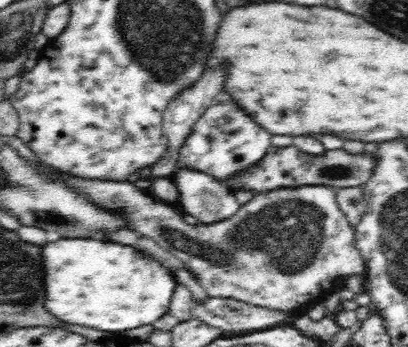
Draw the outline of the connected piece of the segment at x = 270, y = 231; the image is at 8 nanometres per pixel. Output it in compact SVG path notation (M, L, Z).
M67 173L65 179L75 191L85 190L93 200L115 206L127 206L131 212L129 228L147 235L169 249L182 262L190 266L193 276L203 286L207 295L218 298L233 298L254 306L265 306L270 310L289 311L293 315L308 309L317 302L323 302L334 290L339 279L359 274L367 270L355 244L355 230L351 229L345 214L336 199L337 190L323 185L299 185L298 187L276 188L265 192L255 192L253 198L242 204L240 209L215 224L189 225L183 216L165 202L153 202L152 194L143 194L131 181L91 180Z

